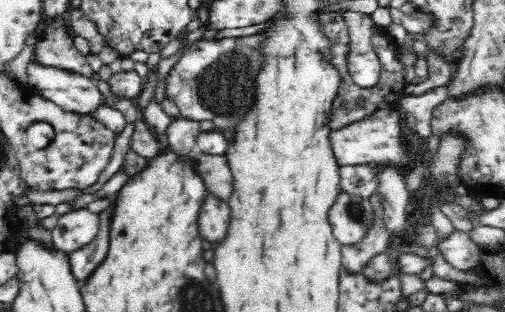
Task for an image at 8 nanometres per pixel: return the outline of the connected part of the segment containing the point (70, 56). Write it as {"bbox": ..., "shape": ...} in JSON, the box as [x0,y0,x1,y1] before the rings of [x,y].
{"bbox":[32,17,95,78],"shape":[[[65,17],[43,22],[32,62],[44,68],[65,70],[86,78],[95,74],[84,54],[74,46]]]}

